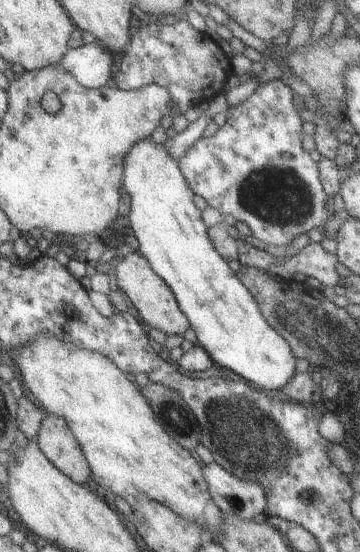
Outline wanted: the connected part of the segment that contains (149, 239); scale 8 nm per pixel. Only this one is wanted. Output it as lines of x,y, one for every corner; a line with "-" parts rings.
144,137
124,153
122,159
121,188
130,197
127,210
128,222
138,241
138,250
177,299
178,308
184,313
189,327
194,331
197,344
202,347
228,376
244,380
255,389
279,396
279,388
294,374
294,358
288,343
268,326
248,289
230,271
225,260
214,250
207,235
208,227
200,219
194,203
194,193
179,171
177,160
171,157
160,143

